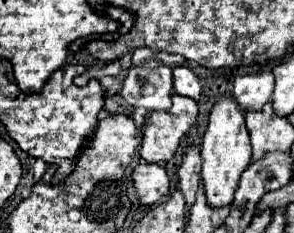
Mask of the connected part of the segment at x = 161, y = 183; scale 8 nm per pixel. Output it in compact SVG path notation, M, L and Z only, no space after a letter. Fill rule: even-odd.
M137 164L131 178L137 190L139 204L143 206L157 204L169 194L171 184L165 168L161 168L159 164Z

